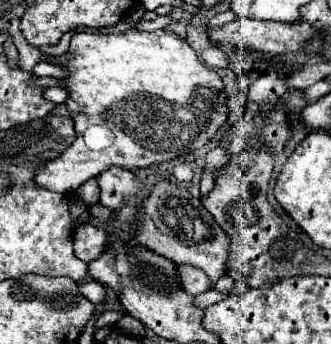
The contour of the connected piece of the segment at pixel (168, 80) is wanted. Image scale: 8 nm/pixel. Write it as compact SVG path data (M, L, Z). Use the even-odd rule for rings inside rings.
M128 30L124 34L108 36L80 32L72 36L70 52L74 58L64 64L70 68L70 76L64 80L64 86L70 92L66 106L74 120L76 140L56 160L38 170L36 180L48 190L72 194L82 182L98 176L108 166L136 170L196 152L204 148L228 120L230 108L226 104L222 78L216 70L204 66L196 58L186 40L168 30Z

